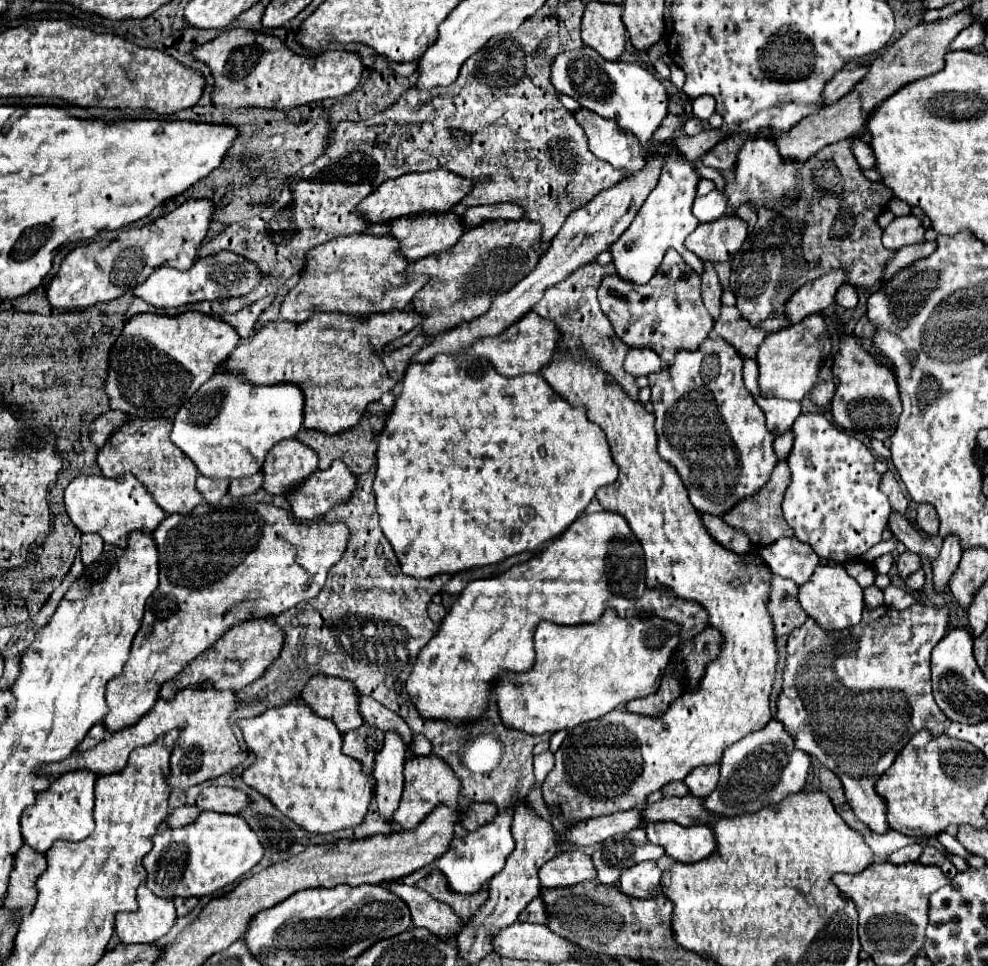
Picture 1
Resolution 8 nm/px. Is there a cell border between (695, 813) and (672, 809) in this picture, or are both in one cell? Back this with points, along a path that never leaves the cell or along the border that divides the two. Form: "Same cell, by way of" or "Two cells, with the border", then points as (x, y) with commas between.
Same cell, by way of (683, 812)

